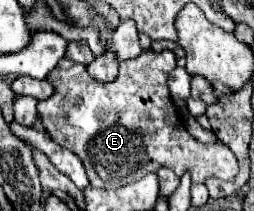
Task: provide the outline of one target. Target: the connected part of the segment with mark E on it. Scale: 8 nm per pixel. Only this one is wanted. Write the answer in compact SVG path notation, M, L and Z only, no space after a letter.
M144 50L138 58L122 62L120 74L110 84L96 82L88 72L86 66L76 64L68 58L62 58L58 66L48 74L48 82L54 86L54 94L38 104L40 118L52 136L54 142L60 146L72 150L84 164L86 176L90 180L90 186L94 188L120 188L130 182L140 180L148 172L156 172L160 166L166 166L174 170L174 174L180 178L184 172L190 172L192 182L204 182L206 178L220 178L220 180L234 180L238 174L238 162L224 144L200 144L194 140L186 128L182 118L178 116L178 108L170 100L170 92L166 86L168 72L176 68L176 56L170 50L154 52Z

